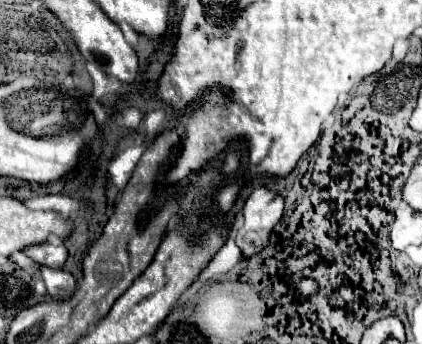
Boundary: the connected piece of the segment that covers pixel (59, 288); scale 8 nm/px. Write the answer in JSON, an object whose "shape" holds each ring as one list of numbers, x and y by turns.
{"shape":[[40,268,40,278,46,284,46,290,52,298,66,298,72,296,76,290,76,280,72,274,64,270,54,270,54,268]]}

